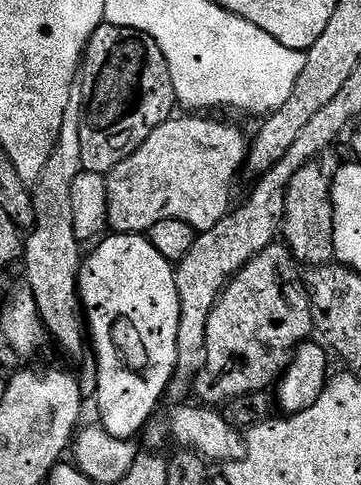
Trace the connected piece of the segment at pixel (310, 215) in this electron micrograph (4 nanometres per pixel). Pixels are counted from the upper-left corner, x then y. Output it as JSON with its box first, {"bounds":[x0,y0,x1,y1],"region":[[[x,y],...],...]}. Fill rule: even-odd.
{"bounds":[281,163,337,266],"region":[[[319,163],[301,167],[289,183],[281,237],[291,250],[291,256],[296,262],[303,264],[304,261],[304,266],[329,265],[336,260],[337,251],[333,247],[331,177]]]}

